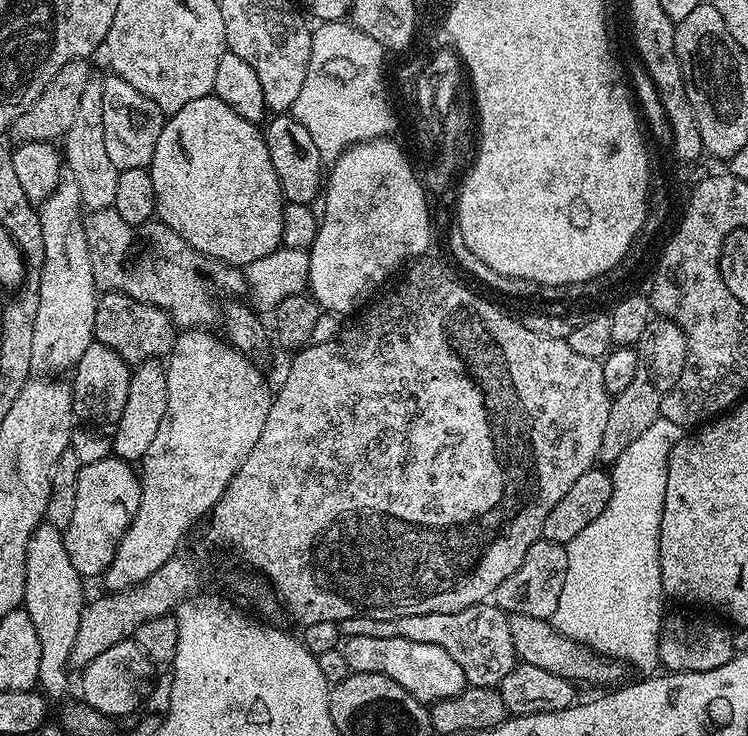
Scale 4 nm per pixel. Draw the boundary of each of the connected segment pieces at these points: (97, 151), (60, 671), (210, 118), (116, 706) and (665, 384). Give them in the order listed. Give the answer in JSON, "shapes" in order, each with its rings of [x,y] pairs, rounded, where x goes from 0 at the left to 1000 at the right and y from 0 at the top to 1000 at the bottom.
{"shapes":[[[[126,106],[115,111],[115,122],[110,122],[110,139],[104,139],[104,155],[94,171],[94,177],[83,188],[83,215],[96,231],[95,243],[104,247],[104,258],[110,264],[110,274],[118,288],[130,288],[150,281],[152,264],[158,258],[158,236],[160,230],[147,220],[142,211],[142,182],[136,177],[136,117],[134,109]]],[[[56,711],[48,716],[35,742],[35,796],[29,829],[51,856],[51,878],[56,878],[56,901],[51,905],[51,935],[60,947],[86,946],[91,940],[94,883],[104,863],[104,845],[115,819],[108,780],[99,774],[94,753],[88,753],[86,726],[71,712]]],[[[287,128],[254,139],[221,162],[217,182],[211,182],[211,198],[206,198],[201,232],[213,303],[227,307],[262,342],[299,361],[329,361],[376,336],[377,285],[382,273],[372,236],[366,236],[366,220],[361,220],[361,204],[356,204],[352,178],[313,155]]],[[[172,867],[158,872],[158,878],[147,878],[147,883],[127,891],[106,914],[107,940],[112,944],[108,946],[111,955],[119,957],[126,965],[146,976],[174,971],[197,952],[206,929],[203,912],[203,895],[187,882],[180,868]]],[[[873,432],[864,448],[858,448],[849,476],[853,481],[853,503],[848,507],[842,524],[837,524],[832,535],[821,539],[816,552],[816,568],[810,568],[810,584],[805,588],[799,621],[801,629],[807,633],[822,630],[837,606],[842,606],[842,601],[853,595],[853,590],[860,590],[876,571],[884,569],[885,541],[898,531],[901,519],[906,519],[916,495],[920,493],[920,461],[898,435]]]]}

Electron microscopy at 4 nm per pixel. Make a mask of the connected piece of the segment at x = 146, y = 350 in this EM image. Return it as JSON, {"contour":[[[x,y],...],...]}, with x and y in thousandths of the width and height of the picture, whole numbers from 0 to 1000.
{"contour":[[[139,397],[130,406],[126,427],[127,466],[147,470],[172,496],[189,495],[193,489],[222,486],[238,455],[230,435],[209,413],[197,413],[174,405],[167,397]]]}

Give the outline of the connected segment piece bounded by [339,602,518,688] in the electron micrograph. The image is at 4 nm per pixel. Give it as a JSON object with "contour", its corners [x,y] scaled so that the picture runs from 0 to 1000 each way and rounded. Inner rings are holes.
{"contour":[[[662,818],[623,823],[607,834],[548,834],[527,840],[504,837],[475,837],[453,844],[456,865],[479,867],[548,867],[548,872],[575,872],[575,878],[591,878],[623,916],[623,927],[632,935],[662,935],[671,921],[682,916],[693,901],[687,883],[687,867],[679,844],[680,833],[674,832]]]}

